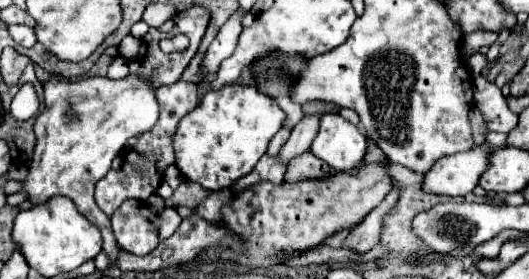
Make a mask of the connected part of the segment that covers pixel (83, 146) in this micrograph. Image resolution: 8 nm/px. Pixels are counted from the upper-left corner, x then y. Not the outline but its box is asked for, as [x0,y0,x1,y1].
[22,73,160,263]

